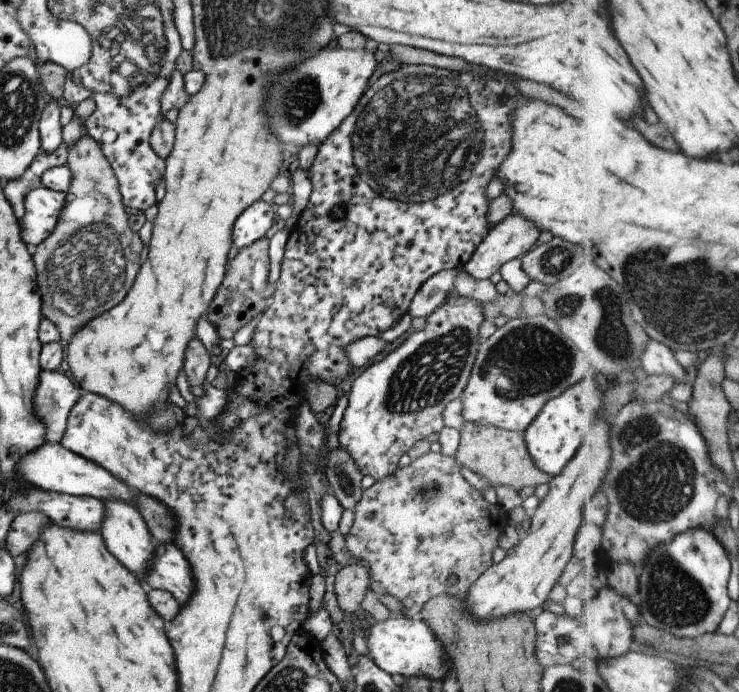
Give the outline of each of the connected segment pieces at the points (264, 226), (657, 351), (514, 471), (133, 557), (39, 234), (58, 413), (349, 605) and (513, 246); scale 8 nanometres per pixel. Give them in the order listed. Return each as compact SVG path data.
M257 199L253 204L239 214L239 218L233 224L233 246L243 248L252 242L265 236L265 232L271 228L275 220L275 207Z
M651 338L645 352L643 352L642 368L649 374L667 374L675 378L677 383L684 382L687 372L685 368L677 362L673 355L674 350L669 346Z
M465 422L458 431L459 442L454 458L465 466L487 480L491 486L506 486L519 491L524 486L536 487L539 484L549 484L552 480L547 474L539 472L533 464L527 452L522 433L508 431L493 426L479 426Z
M109 498L109 500L101 500L101 504L103 504L103 510L105 510L105 514L101 518L103 544L123 566L127 566L127 570L131 570L137 578L143 578L147 568L151 566L151 560L153 560L154 540L142 521L141 515L129 502Z
M35 187L23 198L23 216L17 220L21 242L32 249L43 242L56 225L65 193Z
M53 370L41 372L33 406L35 416L41 420L41 426L45 424L45 442L57 444L61 440L67 416L81 393L82 391L72 384L67 376Z
M359 564L342 566L334 574L334 593L337 606L347 614L360 611L359 603L363 600L367 588L370 588L370 574Z
M510 213L505 216L501 222L497 222L495 226L489 229L485 238L481 240L481 244L473 250L471 258L467 264L463 264L462 268L465 272L475 280L488 279L493 272L497 272L505 262L509 262L514 258L520 258L537 240L540 231L537 230L535 222L525 220L523 216Z

